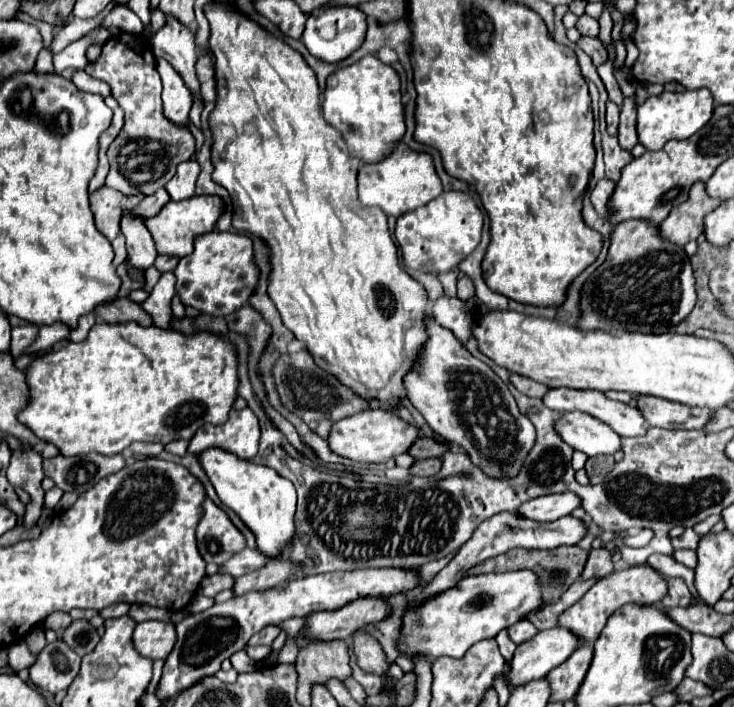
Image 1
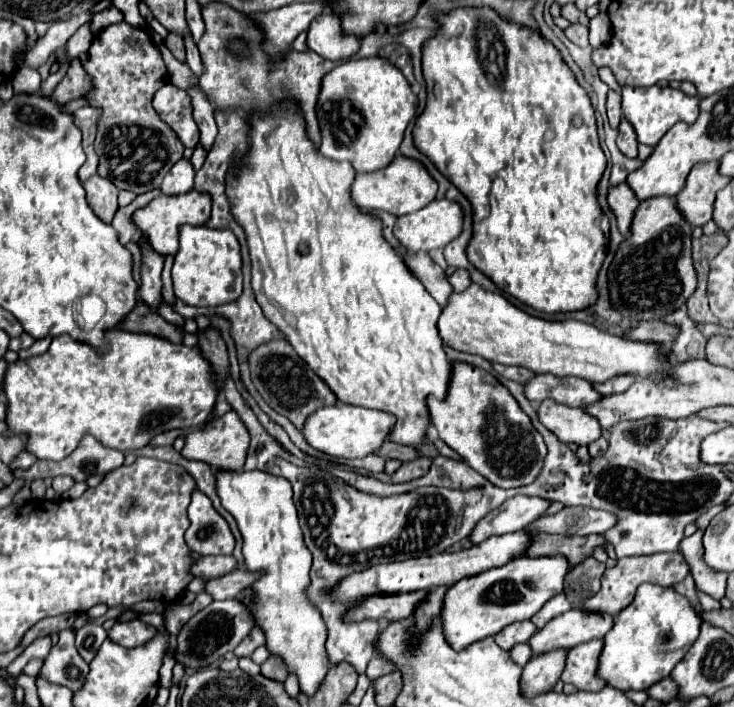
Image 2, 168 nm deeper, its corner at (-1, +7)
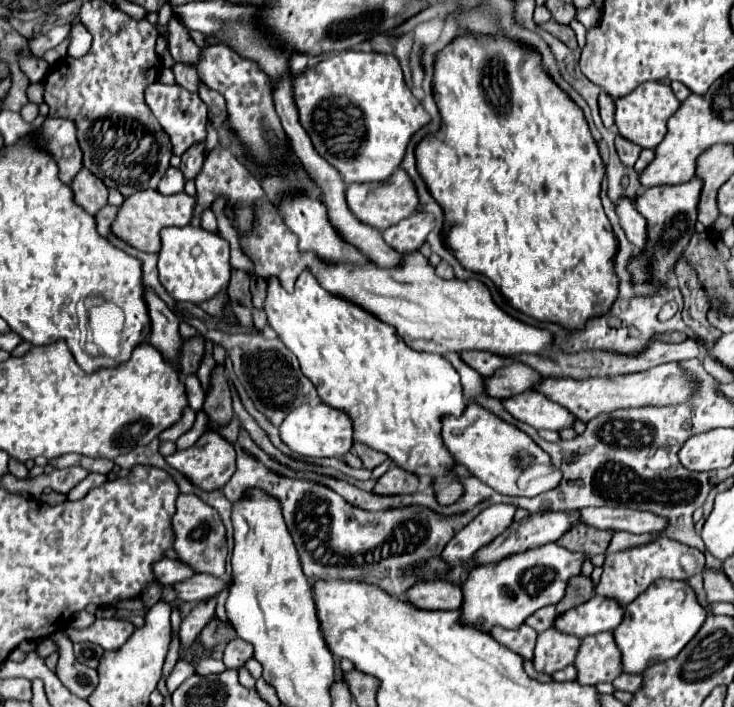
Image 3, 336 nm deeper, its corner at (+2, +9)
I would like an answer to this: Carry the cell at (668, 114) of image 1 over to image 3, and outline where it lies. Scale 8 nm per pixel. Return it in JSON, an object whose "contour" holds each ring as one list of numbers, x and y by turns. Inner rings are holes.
{"contour":[[645,82,631,94,615,100,615,126,625,140,639,144,641,148,657,148,667,134,667,120,673,116,673,112,677,112,679,106,681,102,671,92,671,86,661,82]]}

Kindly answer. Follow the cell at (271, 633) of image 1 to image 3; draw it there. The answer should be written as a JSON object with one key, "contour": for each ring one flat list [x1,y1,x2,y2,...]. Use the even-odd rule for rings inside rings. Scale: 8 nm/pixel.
{"contour":[[235,638,235,640,231,640,231,642,227,644,227,648,225,648,225,652,223,652,223,662,225,662,225,668,235,668,235,670,239,670,239,668,245,666,245,662,247,662,251,656,253,656,251,644,247,644,245,640]]}

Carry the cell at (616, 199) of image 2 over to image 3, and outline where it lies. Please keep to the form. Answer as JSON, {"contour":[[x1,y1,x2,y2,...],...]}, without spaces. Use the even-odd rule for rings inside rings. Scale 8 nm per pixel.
{"contour":[[627,198,619,200,617,204,617,216,621,220,621,226,627,234,627,238,631,240,631,244,639,250,639,244,641,244,641,252,645,250,645,244,647,244,647,220,637,212,635,204]]}

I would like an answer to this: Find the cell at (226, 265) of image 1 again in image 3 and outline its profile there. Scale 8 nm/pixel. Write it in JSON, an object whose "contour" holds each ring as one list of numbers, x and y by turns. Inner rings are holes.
{"contour":[[191,224,185,228,163,228,157,272,159,282,173,300,201,304,225,290,229,284,229,244,221,236]]}

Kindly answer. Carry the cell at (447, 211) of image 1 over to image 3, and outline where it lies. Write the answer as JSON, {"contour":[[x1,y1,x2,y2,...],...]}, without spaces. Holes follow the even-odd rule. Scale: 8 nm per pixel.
{"contour":[[413,212,409,218,403,218,399,224,387,228,383,232,383,238,391,248,395,248,401,254,407,254,421,248,433,226,435,226,433,216]]}

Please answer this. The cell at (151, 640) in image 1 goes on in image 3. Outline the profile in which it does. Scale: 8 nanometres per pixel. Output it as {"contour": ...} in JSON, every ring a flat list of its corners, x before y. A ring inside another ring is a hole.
{"contour":[[97,618,89,628,83,628,83,630,67,628,65,634,73,644,91,642,91,644,99,644,103,650,117,650,121,644,127,642,133,630,135,626,129,622,123,622,117,618,111,618,111,620]]}

